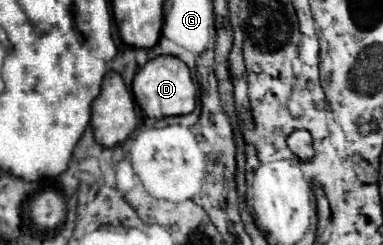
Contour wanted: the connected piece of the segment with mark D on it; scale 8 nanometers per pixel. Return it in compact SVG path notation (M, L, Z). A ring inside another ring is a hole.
M158 56L158 58L146 62L134 76L132 94L134 94L136 104L150 118L166 118L166 116L190 114L195 109L197 101L196 85L190 78L190 70L176 56Z

